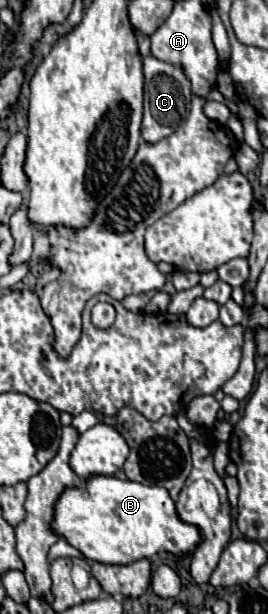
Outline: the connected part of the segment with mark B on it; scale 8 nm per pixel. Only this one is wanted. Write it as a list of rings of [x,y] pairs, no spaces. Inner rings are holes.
[[[118,477],[88,479],[86,485],[64,489],[54,505],[52,531],[76,547],[88,561],[128,565],[160,551],[182,555],[200,543],[200,531],[178,519],[172,497],[164,487],[120,481]]]

